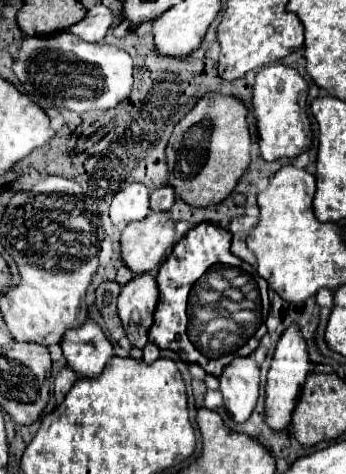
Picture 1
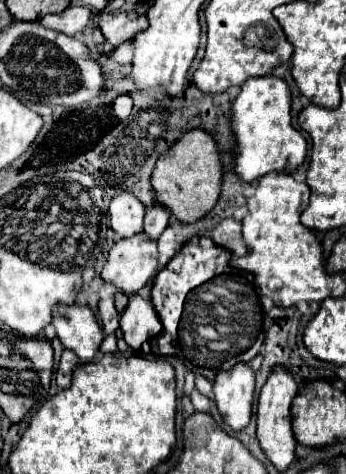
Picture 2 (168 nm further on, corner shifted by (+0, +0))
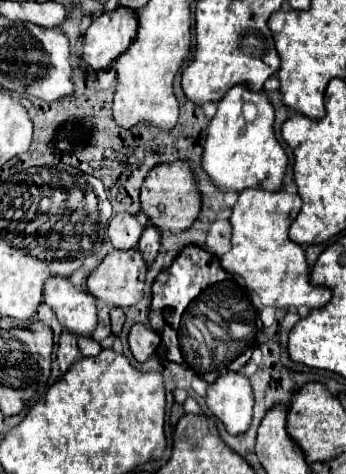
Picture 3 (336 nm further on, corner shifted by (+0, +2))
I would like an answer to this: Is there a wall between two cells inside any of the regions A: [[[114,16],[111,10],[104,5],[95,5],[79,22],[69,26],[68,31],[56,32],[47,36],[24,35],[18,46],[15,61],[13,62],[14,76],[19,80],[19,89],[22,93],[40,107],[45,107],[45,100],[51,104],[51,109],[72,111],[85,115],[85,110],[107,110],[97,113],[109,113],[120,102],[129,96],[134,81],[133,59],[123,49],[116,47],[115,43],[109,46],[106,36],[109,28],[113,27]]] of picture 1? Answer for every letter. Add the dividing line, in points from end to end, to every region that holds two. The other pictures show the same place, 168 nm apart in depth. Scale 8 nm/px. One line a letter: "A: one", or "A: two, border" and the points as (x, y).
A: two, border (68, 31), (84, 41), (106, 41)

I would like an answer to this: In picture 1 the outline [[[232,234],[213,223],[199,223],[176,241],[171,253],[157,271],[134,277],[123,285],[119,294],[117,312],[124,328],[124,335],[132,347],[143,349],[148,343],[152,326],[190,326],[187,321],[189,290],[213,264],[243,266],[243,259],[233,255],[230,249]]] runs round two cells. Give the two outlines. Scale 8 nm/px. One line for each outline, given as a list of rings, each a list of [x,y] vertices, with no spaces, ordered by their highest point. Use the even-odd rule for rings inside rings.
[[[203,222],[192,227],[176,241],[171,253],[155,271],[159,294],[152,326],[190,326],[190,321],[187,321],[187,298],[191,286],[197,280],[203,280],[203,274],[213,264],[225,264],[237,268],[243,266],[243,259],[237,258],[231,252],[231,240],[232,234],[223,227]]]
[[[155,272],[134,277],[123,285],[119,294],[117,312],[124,328],[124,335],[132,347],[143,349],[154,324],[154,312],[158,303]]]

